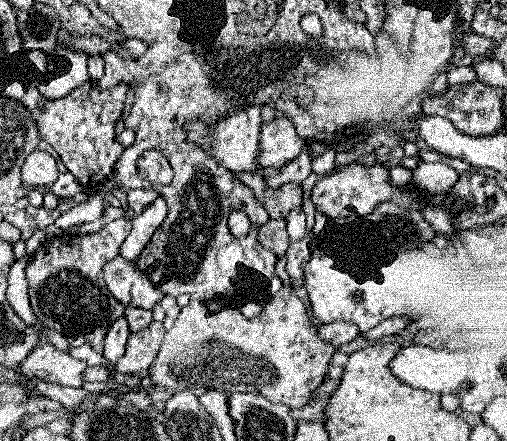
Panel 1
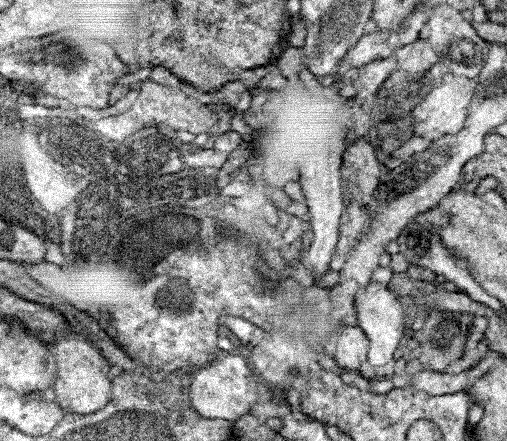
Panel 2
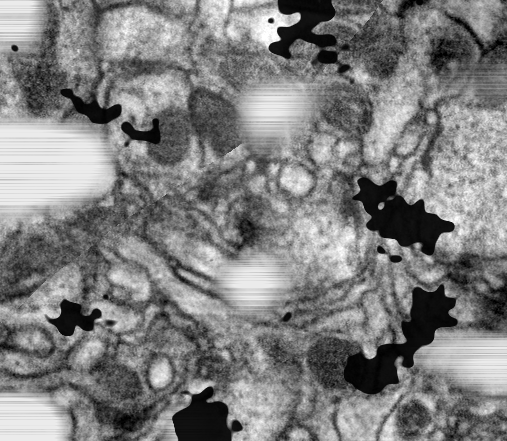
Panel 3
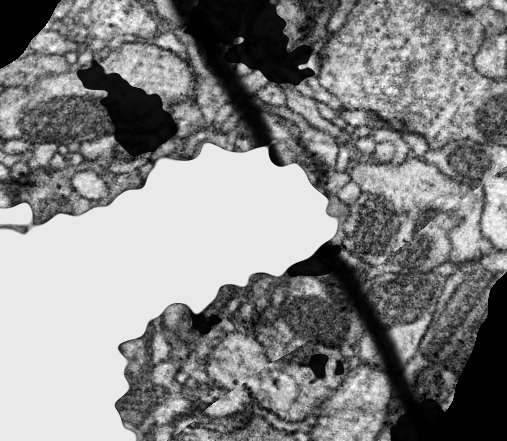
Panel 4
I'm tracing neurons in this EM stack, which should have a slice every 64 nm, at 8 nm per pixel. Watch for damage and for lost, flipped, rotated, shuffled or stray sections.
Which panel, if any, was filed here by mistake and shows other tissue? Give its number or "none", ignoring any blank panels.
1

